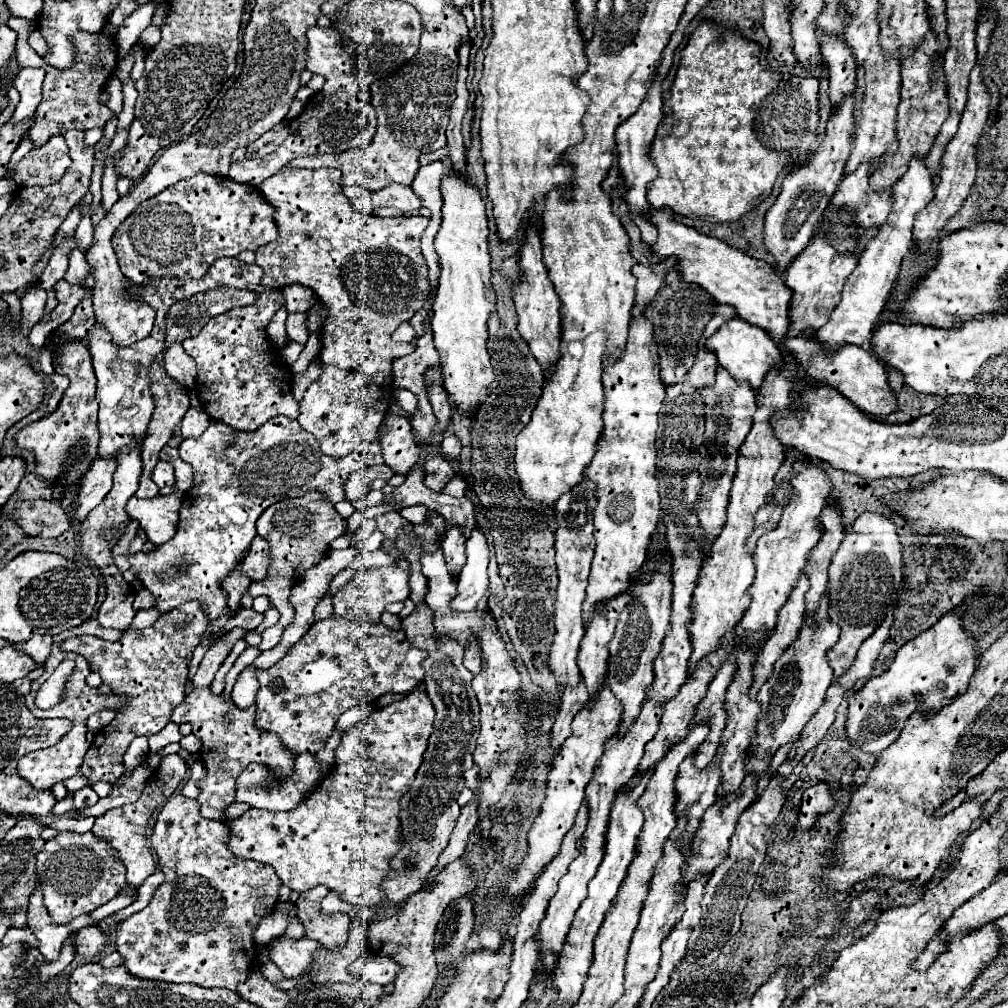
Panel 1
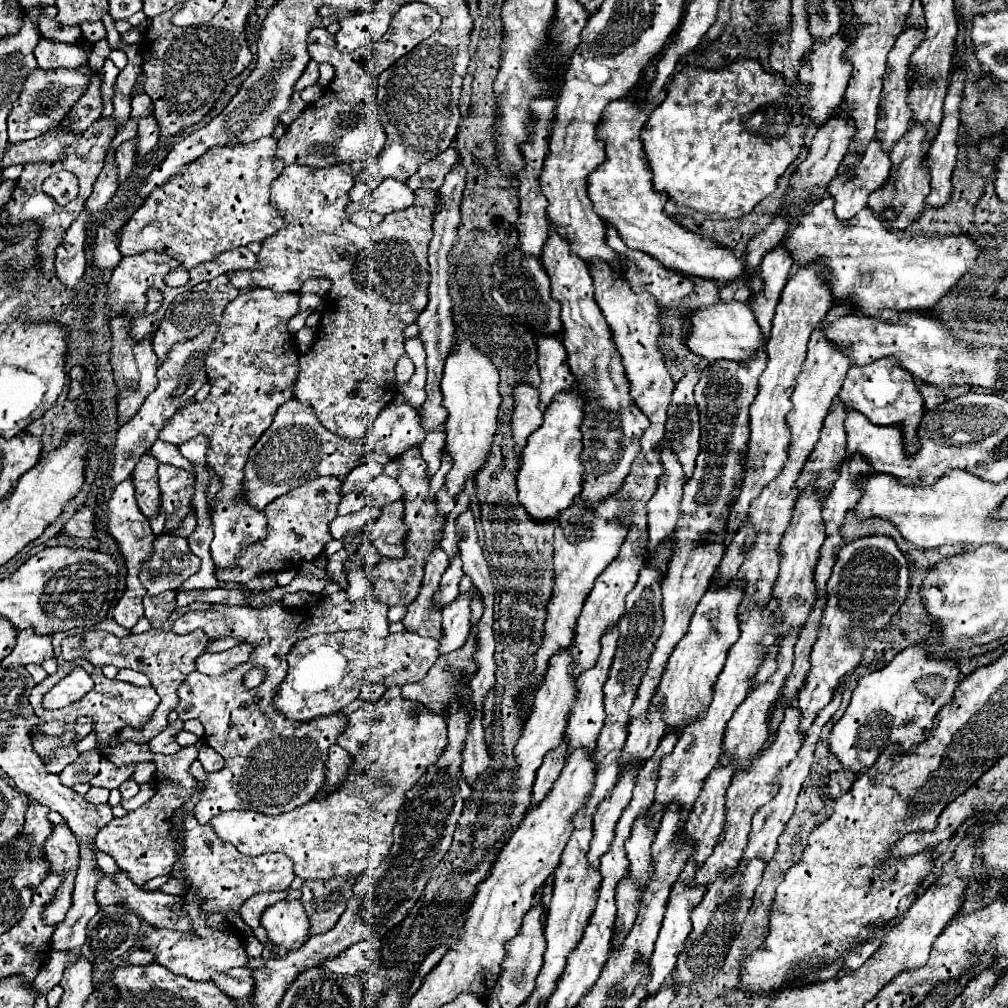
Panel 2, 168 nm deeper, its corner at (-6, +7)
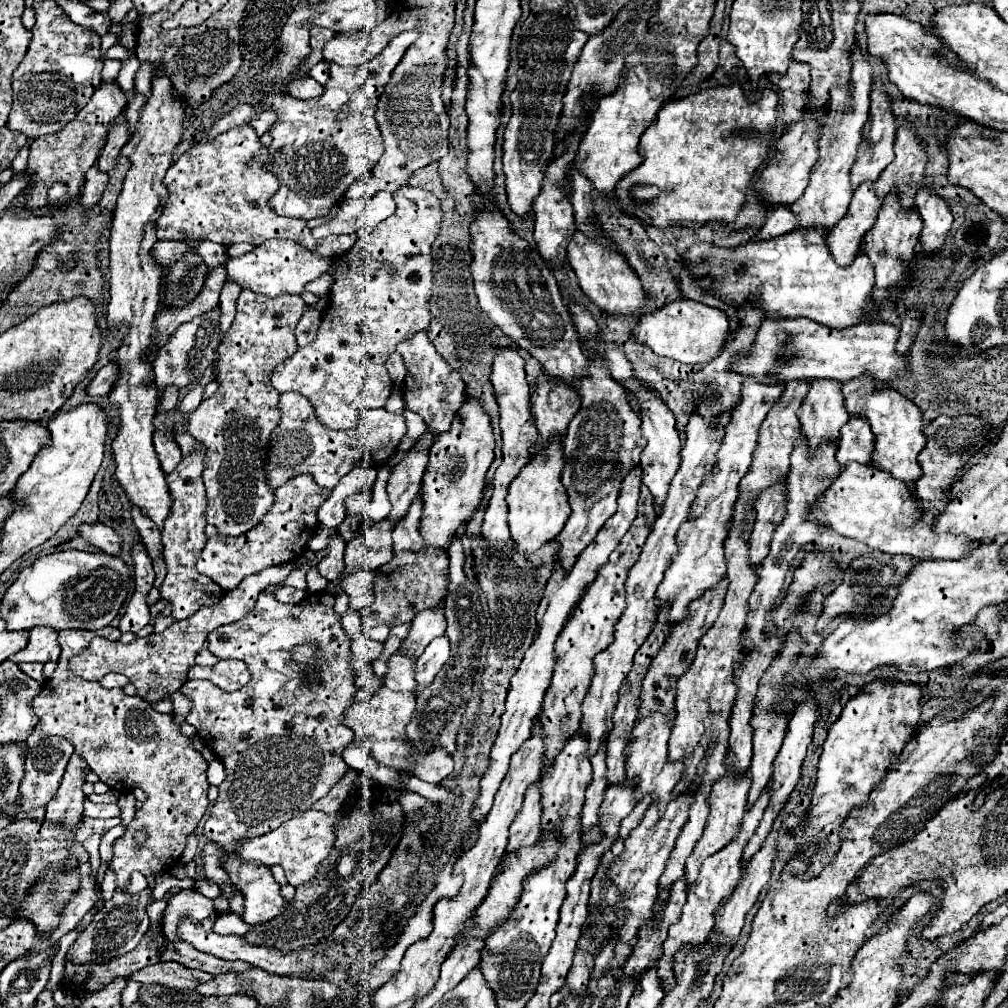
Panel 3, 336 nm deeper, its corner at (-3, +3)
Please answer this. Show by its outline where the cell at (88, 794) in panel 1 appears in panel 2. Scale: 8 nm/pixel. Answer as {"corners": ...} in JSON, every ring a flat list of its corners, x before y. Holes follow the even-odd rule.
{"corners":[[90,787,90,791,84,795,84,799,92,805,102,805,102,803,108,803,108,795,110,791,108,789,100,789,100,787]]}

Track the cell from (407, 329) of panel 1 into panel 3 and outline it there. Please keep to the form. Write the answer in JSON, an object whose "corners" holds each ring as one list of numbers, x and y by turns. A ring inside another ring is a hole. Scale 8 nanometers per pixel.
{"corners":[[425,331,413,333,407,339,403,339,397,345,397,353,401,353,401,357,407,363,409,375,405,377,405,407,419,413,425,423,429,427,433,427,433,435,439,435,443,431,449,429,451,419,453,419,453,411,455,407,459,407,459,403,465,397,465,383,459,375,459,371,455,371,447,361,445,361,433,347,433,343,429,341]]}

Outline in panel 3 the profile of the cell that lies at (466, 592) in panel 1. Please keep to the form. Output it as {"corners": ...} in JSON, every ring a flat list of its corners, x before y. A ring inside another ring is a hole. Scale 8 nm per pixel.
{"corners":[[441,635,437,639,433,639,423,655,417,659,417,669,415,669,415,675,417,675,417,683,419,687,415,689,415,693,419,693,427,683,431,683,435,679,435,675,439,673,439,669,447,663,451,655,451,645,449,645,449,637,447,635]]}

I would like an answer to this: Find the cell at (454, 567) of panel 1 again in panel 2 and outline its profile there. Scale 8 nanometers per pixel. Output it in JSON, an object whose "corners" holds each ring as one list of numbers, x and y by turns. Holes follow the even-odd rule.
{"corners":[[456,555,450,561,450,567,446,569,446,573,442,575,438,591,434,593,434,609,444,609,446,603,452,603,458,597,458,583,462,575,464,575,462,561,460,561,460,555]]}

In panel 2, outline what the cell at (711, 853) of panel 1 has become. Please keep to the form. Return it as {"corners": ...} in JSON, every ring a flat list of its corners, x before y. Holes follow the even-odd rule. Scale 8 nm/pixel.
{"corners":[[688,861,686,867,684,867,684,871,682,871,682,875,674,883,674,889,670,893,670,901,668,901,668,907,666,907,666,915,662,919,660,935,656,939,656,945,654,945,654,953,652,953,652,959,650,959,650,983,646,985,646,999,652,997,660,989,660,985,664,983,664,979,672,973,678,955,684,951,686,937,692,931,692,921,690,921,692,903,690,903,690,899,702,899,702,895,706,891,704,887,696,885,694,877,696,877,696,865,692,861]]}

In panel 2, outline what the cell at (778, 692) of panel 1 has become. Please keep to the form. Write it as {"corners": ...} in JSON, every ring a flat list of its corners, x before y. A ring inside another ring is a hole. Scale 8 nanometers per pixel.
{"corners":[[792,705,784,713,784,721,780,723,780,727,776,731,774,743,764,745,760,755,752,761,750,769,740,771,732,779,732,785,728,787,728,793,726,793,726,823,724,823,722,835,714,847,714,853,708,857,704,867,698,871,698,883,702,883,702,887,708,887,716,879,728,879,728,875,732,875,734,867,738,867,744,847,746,847,748,833,750,833,752,815,758,811,758,807,762,807,770,799,774,799,774,795,778,793,778,771,782,767,786,767,798,755,798,749,802,747,804,735,798,731,798,723,800,723,800,711,798,711,798,707]]}

